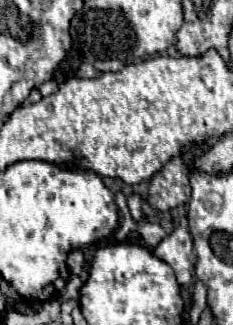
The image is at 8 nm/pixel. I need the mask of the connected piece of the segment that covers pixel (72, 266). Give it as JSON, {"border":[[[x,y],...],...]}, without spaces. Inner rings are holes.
{"border":[[[75,250],[75,252],[71,252],[69,254],[69,260],[67,260],[67,266],[69,266],[69,270],[73,272],[73,274],[81,274],[81,270],[83,270],[83,252],[81,250]]]}

